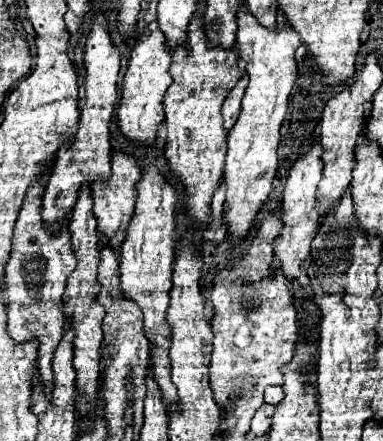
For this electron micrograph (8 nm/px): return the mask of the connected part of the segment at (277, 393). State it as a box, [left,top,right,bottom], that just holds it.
[265,386,284,405]

